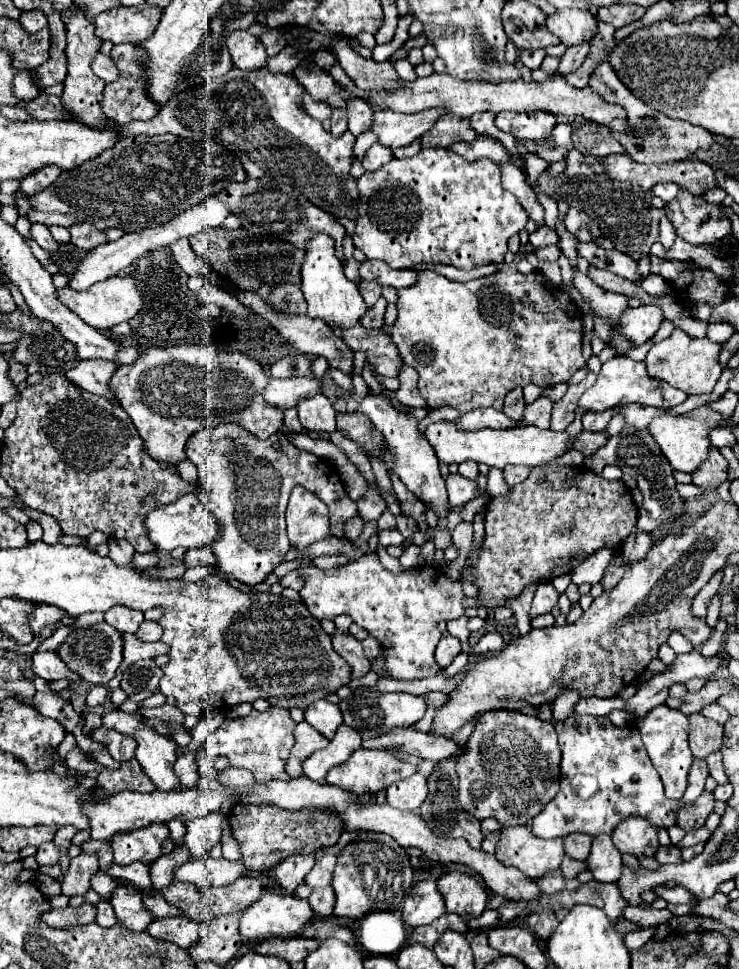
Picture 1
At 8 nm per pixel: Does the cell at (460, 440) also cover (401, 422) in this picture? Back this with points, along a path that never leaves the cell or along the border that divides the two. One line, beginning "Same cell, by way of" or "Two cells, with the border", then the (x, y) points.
Two cells, with the border (424, 435), (435, 450), (440, 462)

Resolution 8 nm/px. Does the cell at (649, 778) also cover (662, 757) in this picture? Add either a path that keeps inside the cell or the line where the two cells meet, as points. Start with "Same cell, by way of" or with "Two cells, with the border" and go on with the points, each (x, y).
Two cells, with the border (637, 727), (645, 749), (661, 776), (666, 798), (672, 800), (683, 798), (688, 785), (688, 772), (694, 762), (694, 758)

